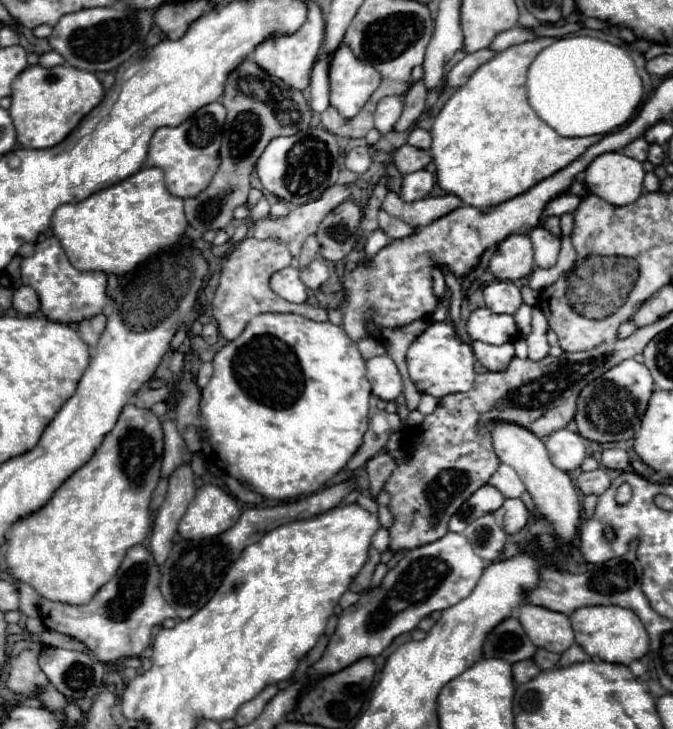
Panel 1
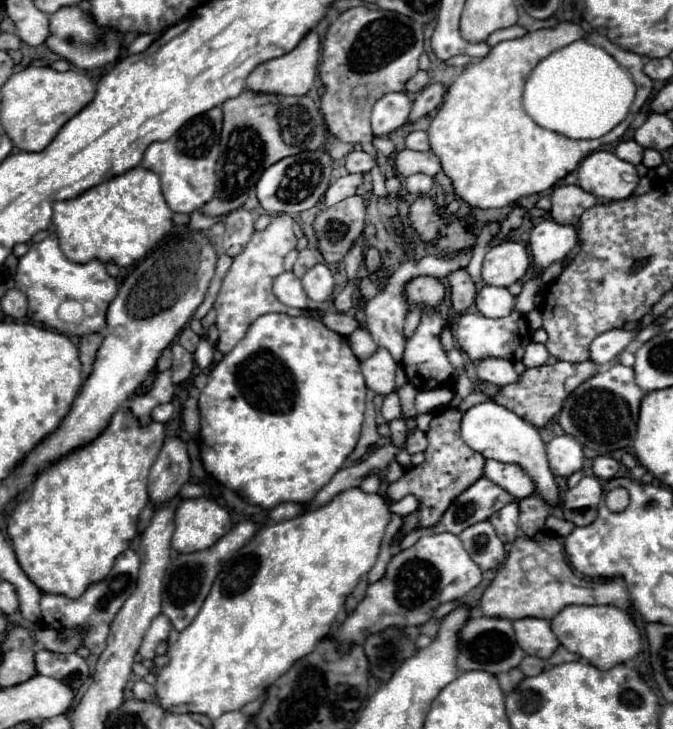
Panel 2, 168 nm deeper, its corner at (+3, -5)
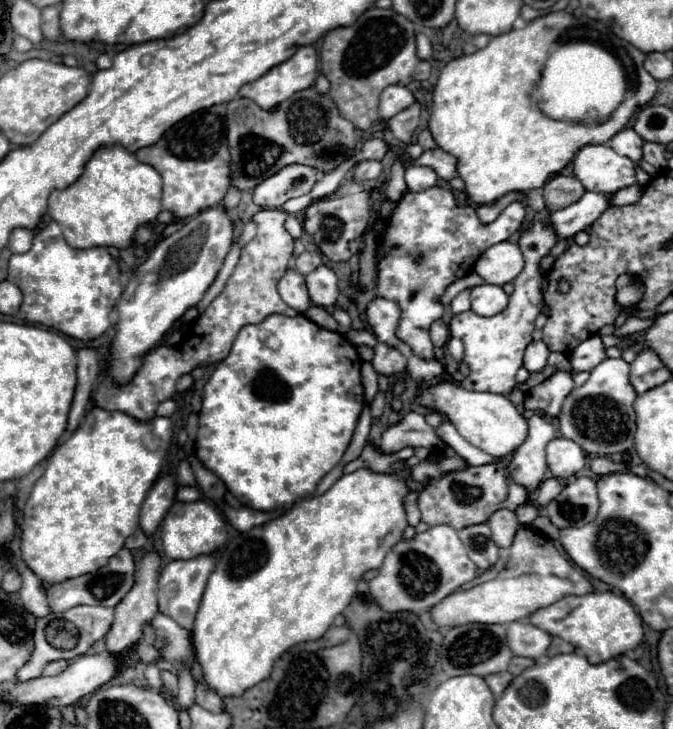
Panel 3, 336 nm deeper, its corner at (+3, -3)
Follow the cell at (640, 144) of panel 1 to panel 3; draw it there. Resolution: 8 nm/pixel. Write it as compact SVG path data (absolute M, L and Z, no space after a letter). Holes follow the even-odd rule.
M625 128L625 130L617 132L607 144L609 144L617 154L627 156L627 158L631 158L633 162L637 162L637 160L643 156L643 154L641 154L643 140L641 140L641 136L637 136L637 132L633 132L633 128Z

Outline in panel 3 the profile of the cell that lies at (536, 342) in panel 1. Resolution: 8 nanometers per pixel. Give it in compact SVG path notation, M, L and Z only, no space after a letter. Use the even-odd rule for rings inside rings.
M541 340L531 342L523 356L523 368L529 372L541 372L547 364L547 356L549 356L549 348Z

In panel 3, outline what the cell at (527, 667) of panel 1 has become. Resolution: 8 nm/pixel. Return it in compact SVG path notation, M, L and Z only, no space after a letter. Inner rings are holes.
M499 672L497 676L485 676L483 680L489 686L489 690L493 692L493 696L499 698L503 694L503 690L509 686L509 682L513 680L513 676L509 672Z

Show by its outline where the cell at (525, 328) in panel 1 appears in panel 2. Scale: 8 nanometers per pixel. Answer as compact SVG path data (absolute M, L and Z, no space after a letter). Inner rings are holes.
M529 280L523 284L523 292L517 296L515 300L515 310L521 314L527 314L531 310L535 310L535 290L541 286L541 280Z

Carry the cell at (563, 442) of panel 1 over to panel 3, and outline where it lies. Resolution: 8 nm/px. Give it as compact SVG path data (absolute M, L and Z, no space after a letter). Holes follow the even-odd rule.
M555 438L547 444L547 466L555 478L569 478L585 466L585 452L567 438Z

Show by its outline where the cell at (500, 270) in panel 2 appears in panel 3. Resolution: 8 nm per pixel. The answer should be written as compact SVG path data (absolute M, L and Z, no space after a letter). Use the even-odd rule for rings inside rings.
M499 242L487 248L475 262L475 272L487 282L503 286L523 270L523 256L517 244Z

